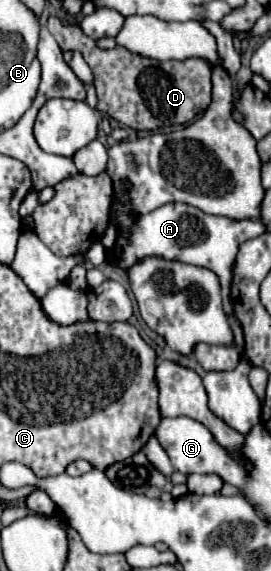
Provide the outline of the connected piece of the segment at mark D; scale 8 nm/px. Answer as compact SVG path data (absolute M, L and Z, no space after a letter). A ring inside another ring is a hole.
M51 16L49 32L55 36L63 50L79 50L85 62L91 66L93 84L97 88L97 110L123 126L135 130L155 130L175 124L191 122L199 112L205 112L211 104L211 64L203 58L189 60L147 60L129 50L115 46L113 50L101 50L95 42L83 34L77 24L63 26L59 18Z

